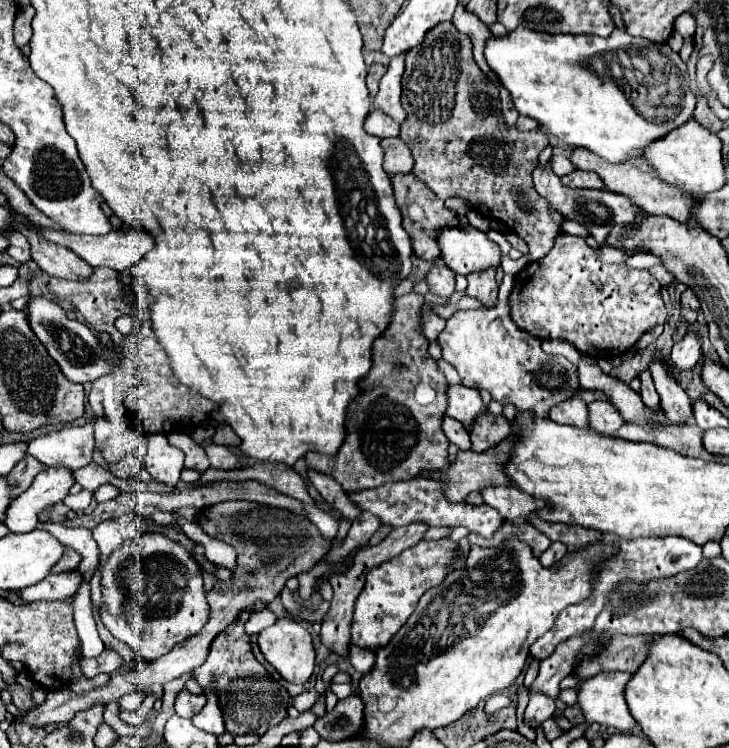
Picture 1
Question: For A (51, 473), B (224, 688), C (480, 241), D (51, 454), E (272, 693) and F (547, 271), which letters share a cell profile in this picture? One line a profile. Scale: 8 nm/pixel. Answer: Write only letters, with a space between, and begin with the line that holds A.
A
B E
C
D
F

